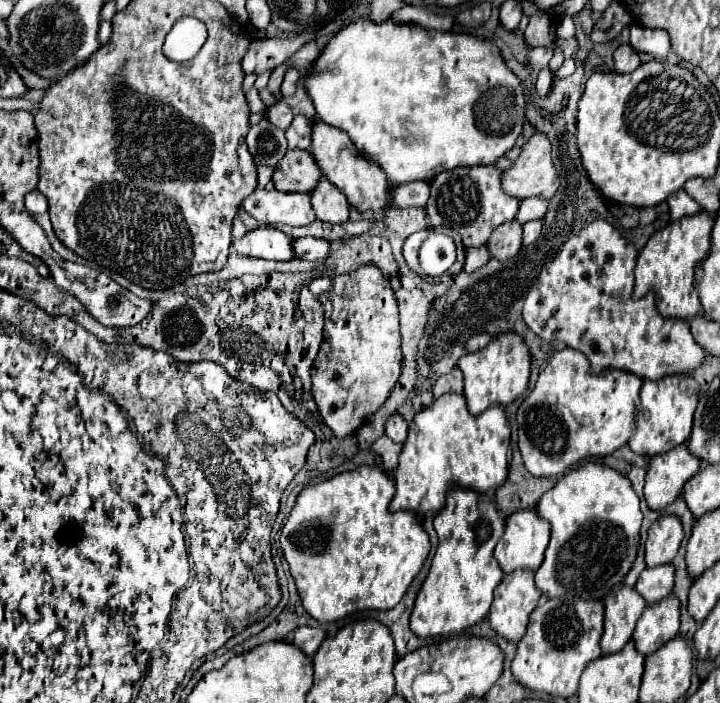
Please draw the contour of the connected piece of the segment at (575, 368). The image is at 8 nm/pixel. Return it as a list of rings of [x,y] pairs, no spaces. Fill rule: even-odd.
[[[562,349],[558,353],[554,353],[554,357],[542,367],[540,375],[538,375],[538,381],[536,381],[536,387],[532,389],[532,393],[522,401],[520,409],[518,409],[518,445],[520,445],[520,453],[522,453],[522,459],[524,459],[524,465],[526,469],[532,473],[532,475],[538,475],[538,477],[552,477],[552,475],[562,475],[564,469],[570,469],[574,463],[578,463],[580,459],[584,457],[602,457],[602,455],[612,455],[616,449],[620,449],[622,445],[628,443],[628,439],[632,437],[636,425],[634,425],[634,417],[636,417],[636,407],[638,407],[638,401],[640,401],[640,387],[642,387],[642,379],[640,377],[634,377],[632,373],[626,373],[622,369],[604,369],[602,373],[590,373],[590,361],[584,353],[576,353],[576,349]]]

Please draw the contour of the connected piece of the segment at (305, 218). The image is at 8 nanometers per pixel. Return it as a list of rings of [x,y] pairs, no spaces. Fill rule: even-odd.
[[[254,189],[252,195],[244,199],[244,209],[248,215],[256,217],[264,225],[308,225],[316,221],[314,209],[310,205],[310,193],[282,193],[278,189]]]

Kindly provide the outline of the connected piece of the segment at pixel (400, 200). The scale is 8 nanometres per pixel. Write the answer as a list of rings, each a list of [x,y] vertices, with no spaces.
[[[410,181],[406,185],[398,185],[392,191],[390,205],[392,207],[424,207],[430,197],[428,181]]]

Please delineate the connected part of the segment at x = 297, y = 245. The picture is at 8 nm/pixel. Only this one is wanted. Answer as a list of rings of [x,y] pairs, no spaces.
[[[302,237],[294,241],[294,251],[298,259],[308,261],[322,261],[330,253],[330,241],[328,239],[316,239],[316,237]]]

